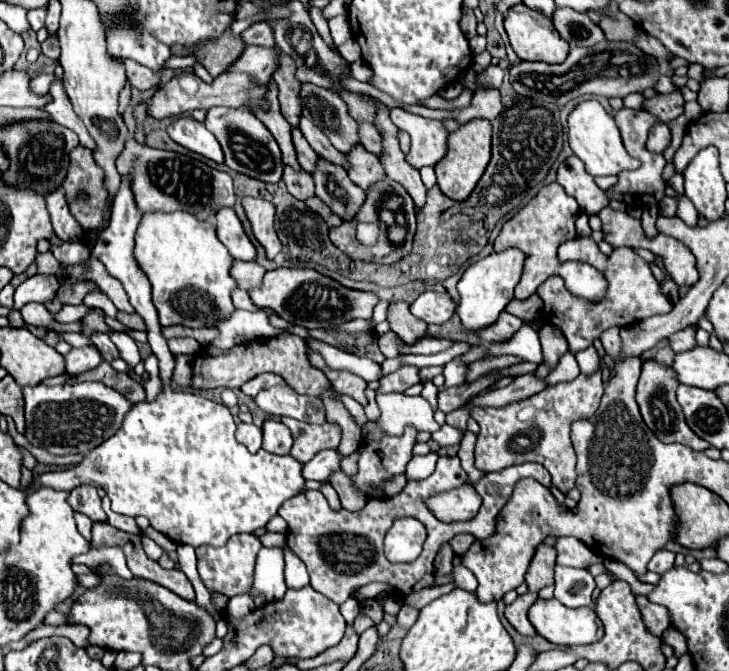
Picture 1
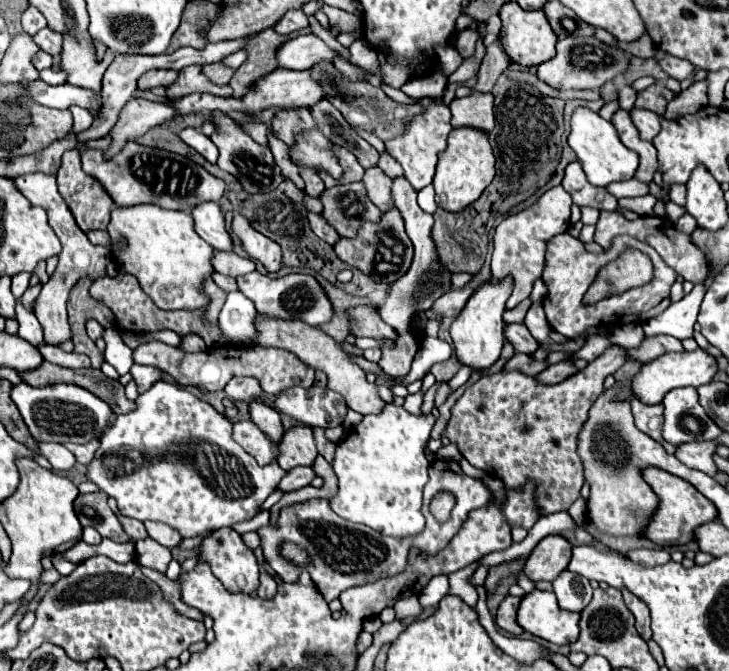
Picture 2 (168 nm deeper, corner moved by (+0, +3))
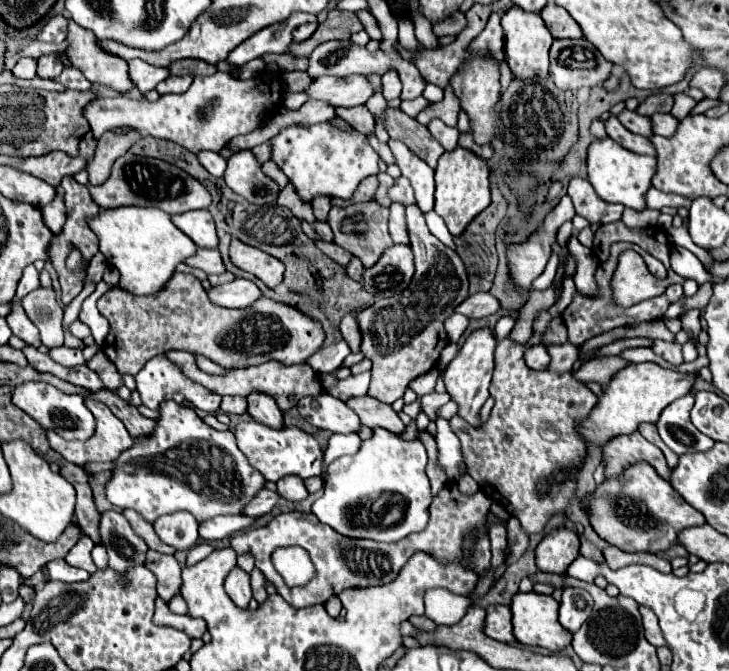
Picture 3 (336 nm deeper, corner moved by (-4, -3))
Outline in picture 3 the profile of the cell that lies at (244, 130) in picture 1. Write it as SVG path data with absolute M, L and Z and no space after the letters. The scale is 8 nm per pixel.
M240 151L228 159L224 173L226 185L256 205L274 205L278 197L278 185L260 171L260 163L250 151Z

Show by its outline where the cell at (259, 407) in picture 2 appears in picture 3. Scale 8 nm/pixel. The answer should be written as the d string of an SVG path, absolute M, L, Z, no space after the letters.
M250 393L246 397L246 401L248 401L248 413L252 415L254 421L270 425L270 427L282 427L284 425L282 411L280 411L280 407L276 405L276 401L270 395Z

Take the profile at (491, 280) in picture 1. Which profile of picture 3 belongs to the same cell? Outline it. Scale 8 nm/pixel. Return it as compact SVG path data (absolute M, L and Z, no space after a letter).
M490 329L474 331L462 345L458 357L450 361L448 369L444 371L446 393L458 405L458 415L464 421L468 421L472 427L480 427L480 409L484 401L490 397L488 387L490 387L490 379L494 371L494 347L496 347L496 339Z

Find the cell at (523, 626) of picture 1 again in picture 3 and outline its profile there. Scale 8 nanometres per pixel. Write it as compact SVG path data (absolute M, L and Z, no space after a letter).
M490 605L490 607L486 607L484 631L486 631L486 635L490 635L490 639L496 639L496 641L512 645L516 639L512 635L510 609L506 605Z

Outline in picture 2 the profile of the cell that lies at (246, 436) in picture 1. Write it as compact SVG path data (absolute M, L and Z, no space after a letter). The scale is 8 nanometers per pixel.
M252 421L234 423L234 441L250 453L258 465L266 465L278 457L278 445L274 445Z

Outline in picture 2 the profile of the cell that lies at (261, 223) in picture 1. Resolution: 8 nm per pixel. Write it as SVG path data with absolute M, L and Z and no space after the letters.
M236 213L234 221L232 221L232 229L242 239L244 249L248 251L248 255L252 259L260 261L270 273L274 273L282 267L280 245L274 243L272 239L268 239L266 235L262 235L260 231L256 231L248 217L244 217L242 213Z

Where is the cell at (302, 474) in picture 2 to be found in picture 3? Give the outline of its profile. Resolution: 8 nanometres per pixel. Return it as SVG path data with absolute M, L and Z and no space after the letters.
M262 489L262 491L256 493L256 497L254 497L250 503L246 503L246 505L242 507L240 515L246 515L246 517L260 517L260 515L268 513L268 511L276 505L278 499L280 499L280 495L278 495L276 491Z

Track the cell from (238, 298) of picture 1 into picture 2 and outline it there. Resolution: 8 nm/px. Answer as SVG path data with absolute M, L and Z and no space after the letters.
M214 273L214 275L212 275L212 279L214 279L214 283L216 283L222 291L226 291L226 293L230 293L230 291L238 291L236 281L234 281L234 279L230 279L230 277L226 277L226 275Z

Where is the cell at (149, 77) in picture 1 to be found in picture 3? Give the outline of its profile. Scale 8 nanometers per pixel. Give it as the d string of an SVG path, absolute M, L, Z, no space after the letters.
M184 75L184 77L168 77L168 79L164 79L162 83L158 83L158 87L156 87L156 91L162 95L162 93L184 93L190 85L192 85L192 79L194 77L190 77L190 75Z

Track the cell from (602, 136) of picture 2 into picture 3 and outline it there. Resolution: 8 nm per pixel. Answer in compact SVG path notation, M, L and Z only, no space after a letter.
M594 139L588 149L588 181L600 195L600 199L608 203L620 203L624 207L644 211L646 209L646 193L652 187L652 177L656 173L658 159L652 155L636 155L626 151L612 139Z

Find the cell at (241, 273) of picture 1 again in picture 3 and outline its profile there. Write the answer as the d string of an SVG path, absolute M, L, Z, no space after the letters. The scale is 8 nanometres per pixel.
M198 249L192 257L184 259L184 263L190 267L204 269L208 275L210 273L224 273L224 265L222 265L222 257L220 257L218 249Z

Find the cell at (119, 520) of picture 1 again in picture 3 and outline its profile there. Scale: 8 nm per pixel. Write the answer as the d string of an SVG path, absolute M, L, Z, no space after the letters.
M126 509L124 515L126 515L126 519L130 521L130 525L134 527L134 531L148 543L150 549L160 551L160 553L168 553L168 555L174 555L174 553L176 553L174 547L170 547L170 545L166 545L166 543L160 541L160 537L156 535L152 523L148 523L148 521L146 521L142 515L138 515L134 509Z

